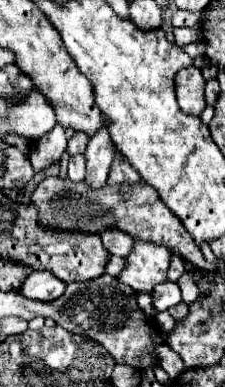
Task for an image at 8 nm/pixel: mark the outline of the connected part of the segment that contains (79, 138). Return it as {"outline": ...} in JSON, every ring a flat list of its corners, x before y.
{"outline":[[74,133,74,137,68,141,68,149,66,149,66,153,68,153,70,157,74,157,74,155,78,155,78,153,84,153,84,151,86,151,86,143,88,143,86,135,82,135,82,133]]}

